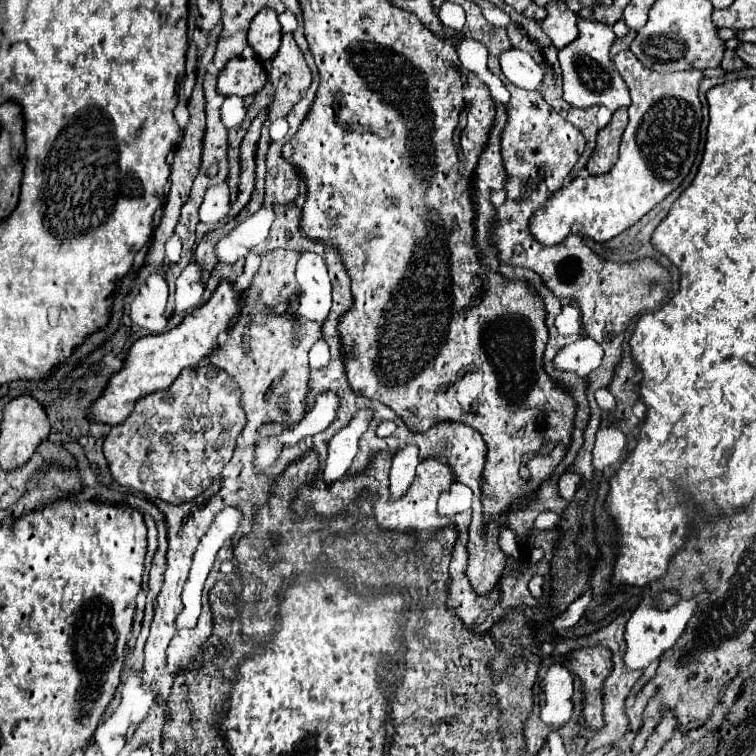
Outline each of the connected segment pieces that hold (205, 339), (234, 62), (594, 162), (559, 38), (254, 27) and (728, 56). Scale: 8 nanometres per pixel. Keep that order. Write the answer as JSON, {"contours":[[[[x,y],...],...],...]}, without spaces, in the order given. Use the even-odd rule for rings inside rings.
{"contours":[[[[222,281],[214,291],[214,295],[210,297],[210,301],[188,313],[178,327],[138,339],[126,353],[122,369],[110,375],[102,395],[92,401],[88,411],[88,421],[106,425],[122,423],[130,415],[138,399],[154,391],[168,389],[184,367],[196,367],[198,363],[202,363],[218,347],[218,335],[238,319],[240,299],[234,299],[232,287],[234,287],[232,283]]],[[[234,57],[226,63],[224,71],[218,75],[218,93],[226,97],[256,95],[266,85],[266,81],[268,77],[266,77],[264,65],[258,59]]],[[[622,107],[614,113],[612,121],[598,133],[596,149],[586,165],[590,175],[596,175],[596,173],[602,175],[602,173],[608,173],[612,169],[612,165],[616,163],[620,139],[622,139],[626,125],[628,125],[628,109]]],[[[562,1],[548,3],[546,11],[548,15],[542,21],[542,29],[552,39],[556,49],[564,49],[578,35],[578,15],[570,11]]],[[[262,9],[250,23],[250,45],[256,51],[256,57],[260,61],[270,61],[278,47],[280,47],[280,39],[282,39],[282,27],[278,23],[278,13],[274,9]]],[[[726,51],[724,53],[724,59],[722,59],[722,69],[724,71],[738,71],[738,69],[744,69],[746,63],[736,55],[736,51]]]]}

